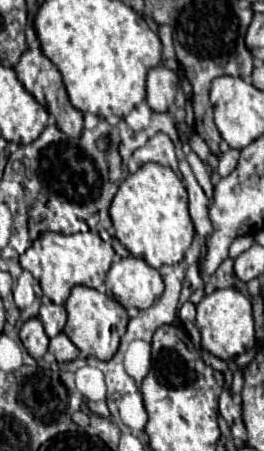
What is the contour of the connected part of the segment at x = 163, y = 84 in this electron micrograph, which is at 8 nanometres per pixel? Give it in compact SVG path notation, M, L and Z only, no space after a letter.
M154 66L146 78L146 102L156 112L166 112L178 92L178 74L166 66Z

